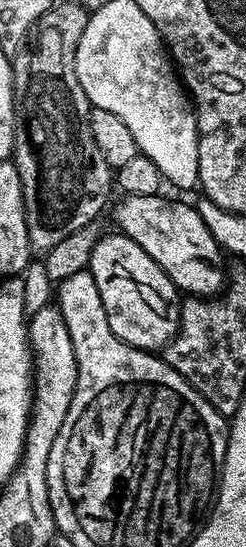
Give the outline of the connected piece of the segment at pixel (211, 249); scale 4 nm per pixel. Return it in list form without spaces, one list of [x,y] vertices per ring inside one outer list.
[[[161,192],[153,195],[125,194],[113,210],[116,229],[135,240],[135,244],[139,244],[139,248],[143,248],[143,252],[147,252],[147,256],[167,272],[178,291],[199,298],[220,295],[227,286],[227,269],[221,263],[223,249],[208,231],[196,205],[188,206],[185,202],[164,196]]]

